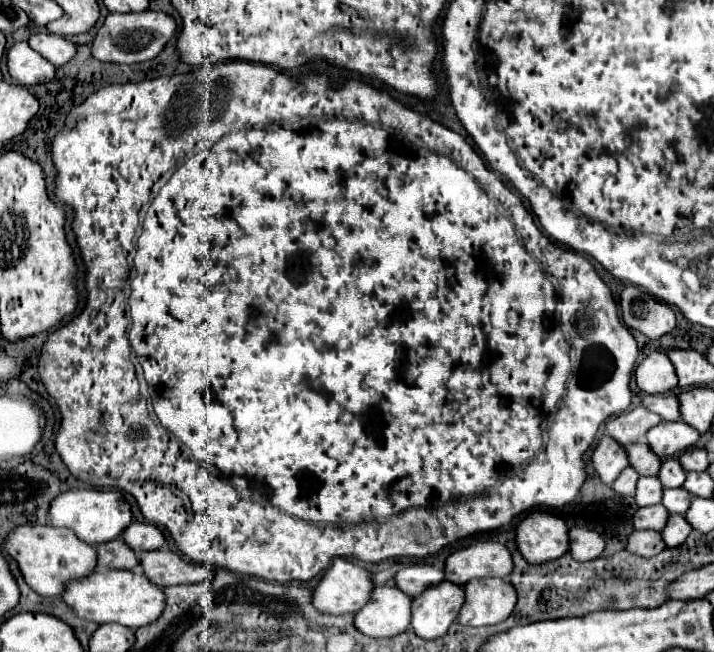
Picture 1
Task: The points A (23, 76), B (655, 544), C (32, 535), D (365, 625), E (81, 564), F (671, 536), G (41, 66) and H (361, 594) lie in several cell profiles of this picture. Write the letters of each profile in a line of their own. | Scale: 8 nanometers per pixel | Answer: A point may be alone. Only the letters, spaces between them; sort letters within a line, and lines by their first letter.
A G
B
C E
D
F
H

